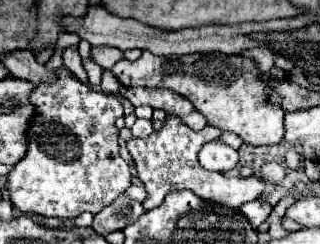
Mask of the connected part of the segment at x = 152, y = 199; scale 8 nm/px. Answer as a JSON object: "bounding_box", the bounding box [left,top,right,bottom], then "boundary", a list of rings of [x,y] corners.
{"bounding_box":[127,116,265,210],"boundary":[[[167,116],[165,124],[159,132],[153,130],[147,138],[131,138],[127,142],[127,150],[131,152],[131,156],[135,160],[137,174],[147,188],[147,198],[143,202],[145,210],[159,206],[163,202],[163,198],[173,190],[191,190],[201,200],[215,202],[225,208],[237,208],[243,202],[251,202],[265,190],[263,180],[259,180],[255,176],[249,176],[249,178],[225,176],[221,172],[209,172],[209,170],[201,168],[199,160],[197,160],[197,152],[203,148],[203,144],[207,144],[207,138],[209,138],[209,130],[195,132],[189,126],[185,126],[183,122],[179,122],[179,118]]]}

